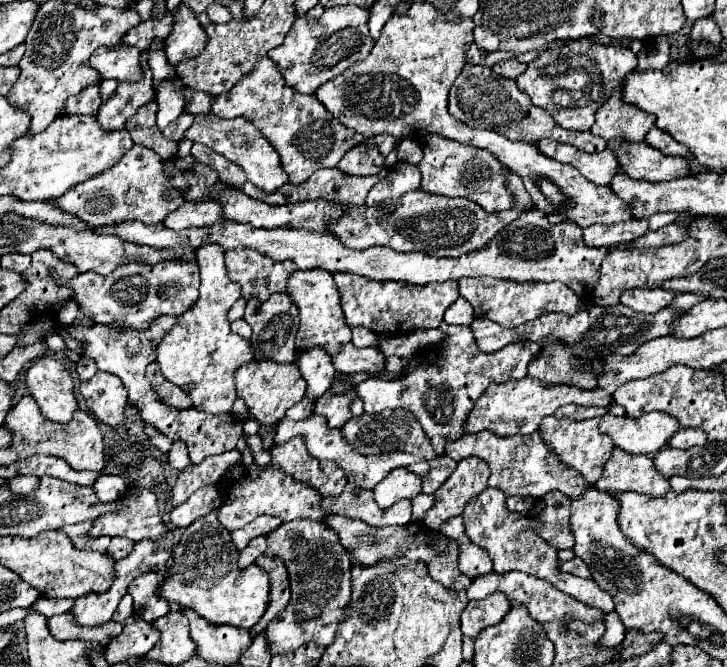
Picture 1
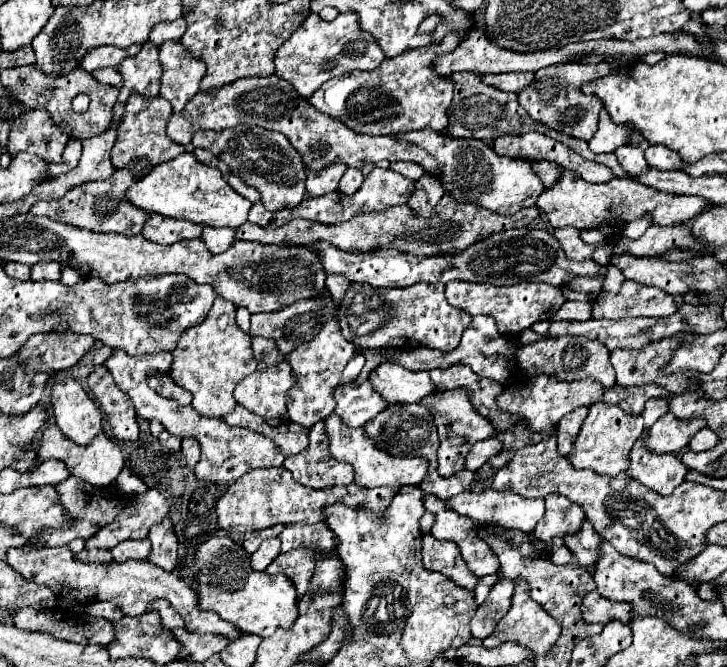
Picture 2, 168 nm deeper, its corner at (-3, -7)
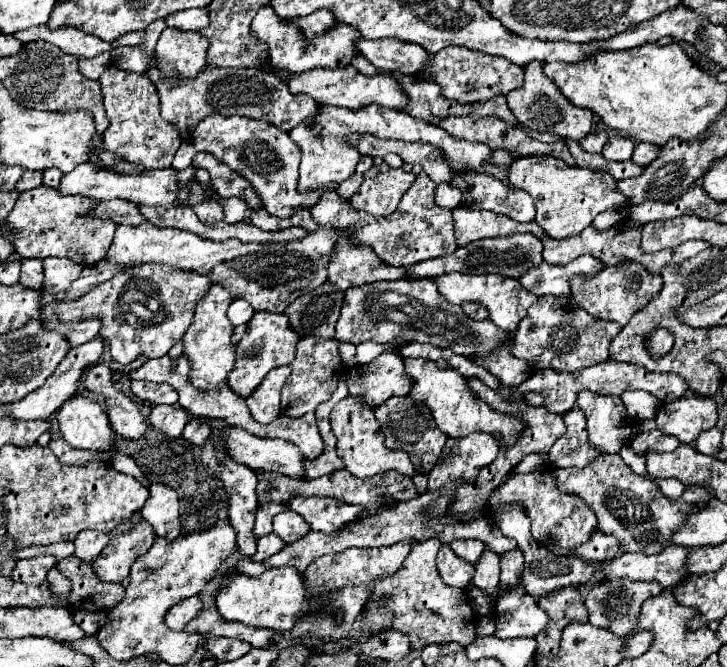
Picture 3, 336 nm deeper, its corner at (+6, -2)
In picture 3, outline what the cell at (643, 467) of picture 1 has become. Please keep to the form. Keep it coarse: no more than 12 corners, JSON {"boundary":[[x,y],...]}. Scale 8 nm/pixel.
{"boundary":[[658,429],[636,433],[630,447],[646,457],[650,451],[666,453],[678,447],[674,437]]}

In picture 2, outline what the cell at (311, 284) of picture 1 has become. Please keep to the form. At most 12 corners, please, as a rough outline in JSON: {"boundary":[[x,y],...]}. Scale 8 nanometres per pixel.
{"boundary":[[329,320],[289,354],[289,418],[327,418],[355,346]]}

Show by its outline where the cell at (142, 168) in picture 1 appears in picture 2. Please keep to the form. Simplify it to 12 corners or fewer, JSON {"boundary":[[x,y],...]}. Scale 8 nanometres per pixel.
{"boundary":[[127,168],[85,182],[31,214],[91,232],[141,234],[149,212],[125,190]]}

